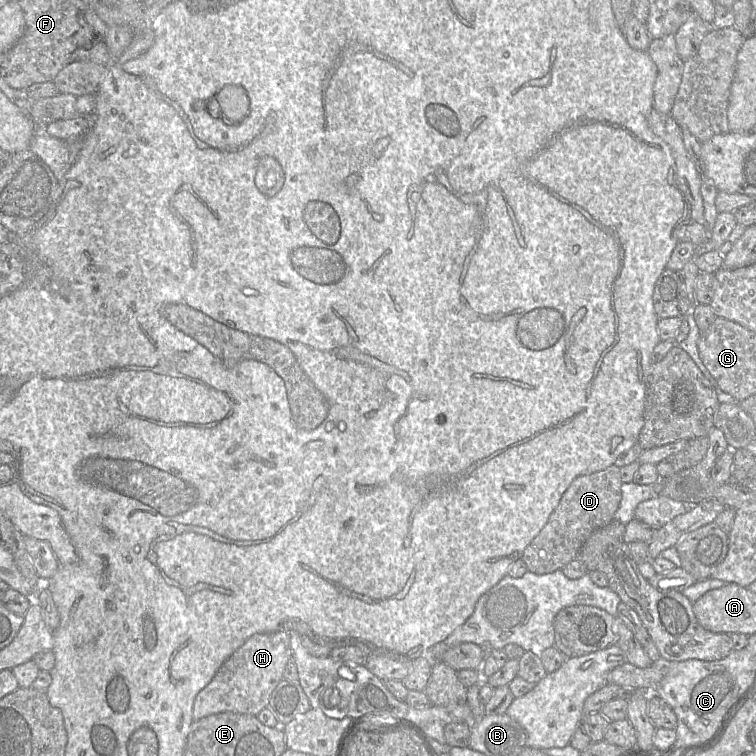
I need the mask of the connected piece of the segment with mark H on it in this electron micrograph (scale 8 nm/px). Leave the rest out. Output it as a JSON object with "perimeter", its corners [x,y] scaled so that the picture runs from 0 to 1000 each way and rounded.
{"perimeter":[[[377,835],[337,839],[329,843],[288,885],[280,899],[259,919],[255,933],[255,952],[290,942],[310,942],[340,946],[356,931],[357,921],[369,902],[376,898],[374,889],[386,873],[382,839]]]}

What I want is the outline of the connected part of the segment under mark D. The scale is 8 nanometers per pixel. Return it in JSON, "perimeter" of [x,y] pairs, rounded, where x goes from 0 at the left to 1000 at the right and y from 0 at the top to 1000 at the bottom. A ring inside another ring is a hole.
{"perimeter":[[[815,615],[761,632],[724,693],[693,728],[689,739],[698,754],[712,761],[726,759],[763,739],[782,706],[813,687],[823,660],[823,640],[820,619]]]}

